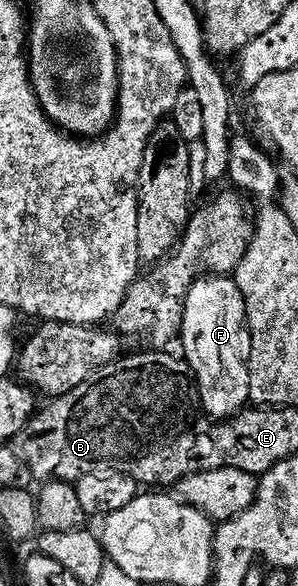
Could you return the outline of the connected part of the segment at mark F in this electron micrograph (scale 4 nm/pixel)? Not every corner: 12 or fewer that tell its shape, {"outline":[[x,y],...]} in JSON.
{"outline":[[233,279],[184,303],[181,352],[207,417],[251,404],[250,331]]}

